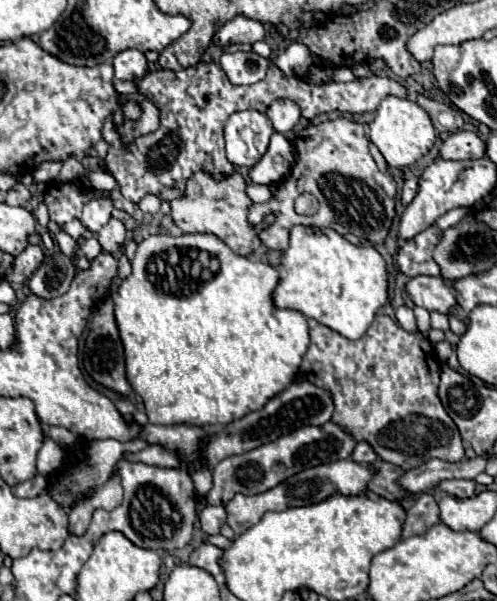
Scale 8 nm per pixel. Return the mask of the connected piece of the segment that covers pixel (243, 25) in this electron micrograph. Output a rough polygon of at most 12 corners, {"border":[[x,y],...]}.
{"border":[[236,16],[214,44],[254,44],[266,38],[262,22]]}

